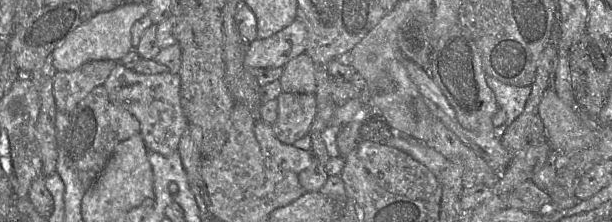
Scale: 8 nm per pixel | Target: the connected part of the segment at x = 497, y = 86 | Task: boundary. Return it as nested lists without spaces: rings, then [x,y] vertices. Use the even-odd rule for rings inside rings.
[[[487,74],[486,83],[493,91],[498,107],[506,112],[506,121],[496,128],[496,133],[503,132],[523,112],[531,86],[512,86]]]

